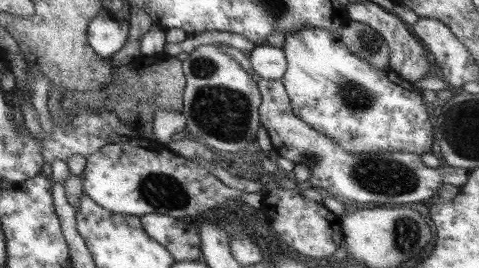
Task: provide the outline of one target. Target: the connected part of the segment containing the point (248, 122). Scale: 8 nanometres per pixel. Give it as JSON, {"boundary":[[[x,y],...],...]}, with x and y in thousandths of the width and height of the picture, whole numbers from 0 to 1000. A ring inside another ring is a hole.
{"boundary":[[[449,164],[415,168],[380,228],[388,332],[380,425],[395,511],[432,541],[445,563],[495,567],[534,522],[543,470],[539,399],[547,354],[524,276]]]}

